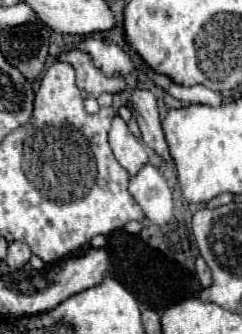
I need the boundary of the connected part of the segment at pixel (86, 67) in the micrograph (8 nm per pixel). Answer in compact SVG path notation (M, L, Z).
M71 50L61 56L69 64L73 64L77 72L77 88L83 98L99 98L103 92L121 92L125 90L125 78L121 76L105 76L99 68L93 66L91 58L81 50Z

